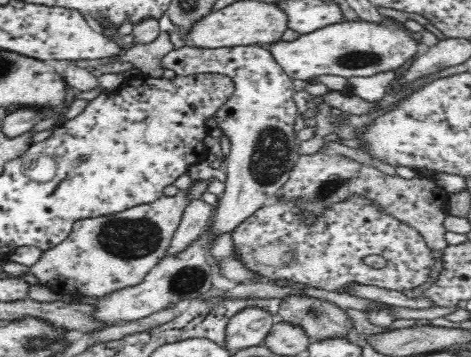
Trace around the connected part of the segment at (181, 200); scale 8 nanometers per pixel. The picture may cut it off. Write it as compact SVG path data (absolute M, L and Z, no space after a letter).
M187 192L161 196L148 204L125 211L77 220L71 233L56 247L43 251L29 270L39 284L73 297L103 297L118 289L139 285L144 277L166 256L185 207L191 203Z

